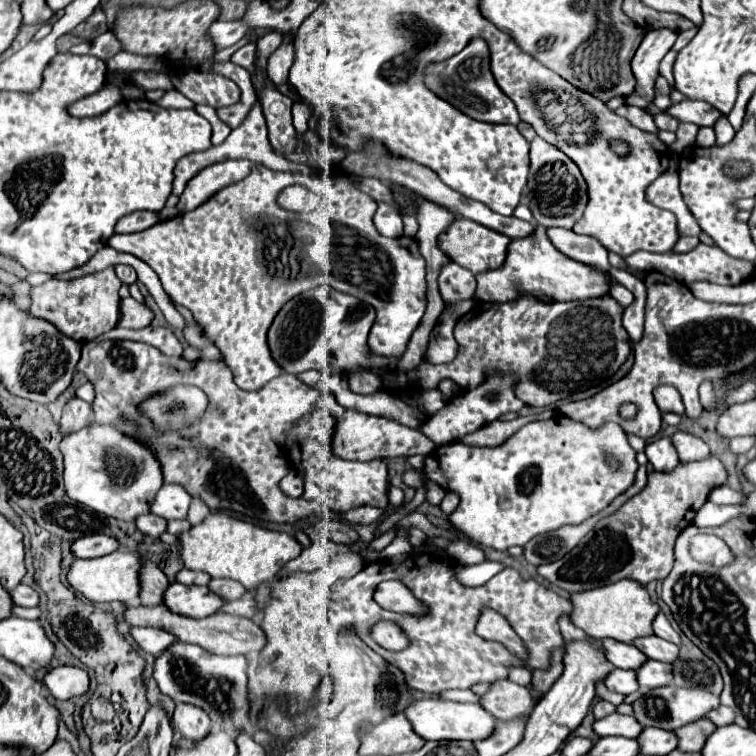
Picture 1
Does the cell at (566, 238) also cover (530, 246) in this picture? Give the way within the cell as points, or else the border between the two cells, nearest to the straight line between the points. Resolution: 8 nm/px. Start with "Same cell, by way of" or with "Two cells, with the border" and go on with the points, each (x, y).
Two cells, with the border (546, 228), (551, 243), (561, 253), (575, 261), (579, 261), (579, 263), (592, 265), (594, 268), (601, 269), (601, 271), (609, 272)

